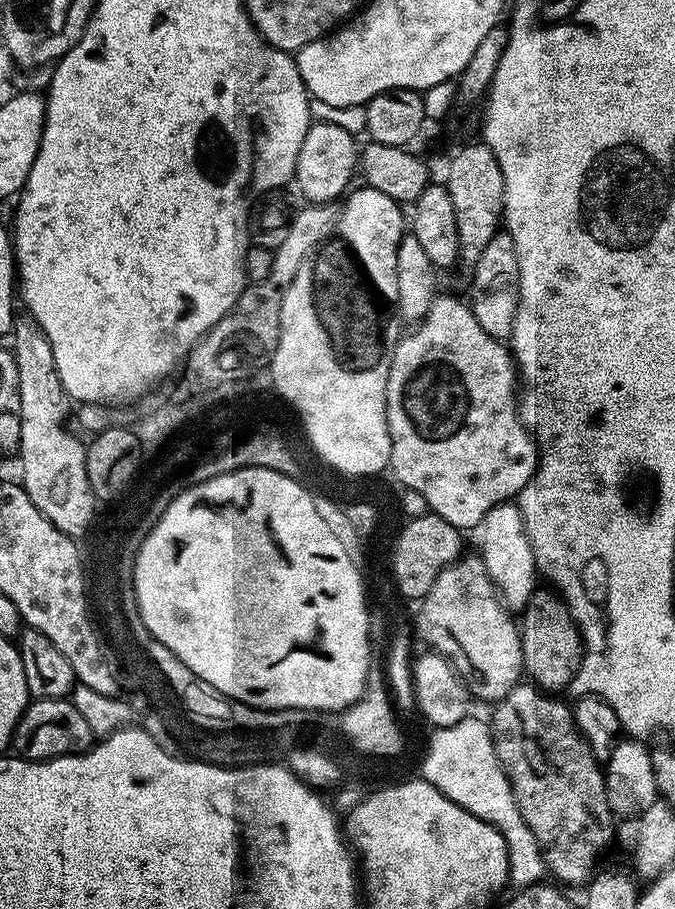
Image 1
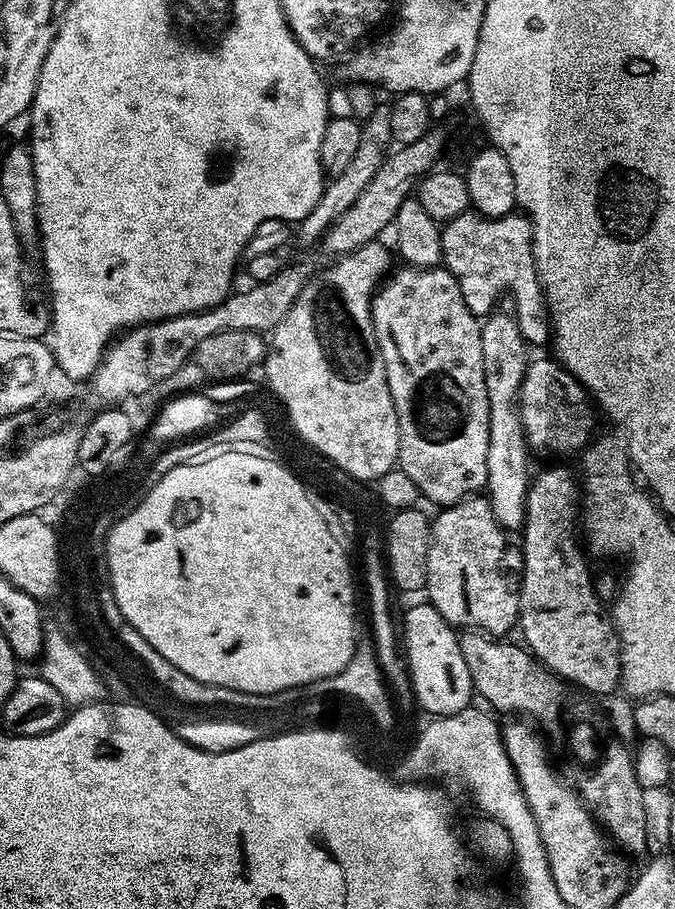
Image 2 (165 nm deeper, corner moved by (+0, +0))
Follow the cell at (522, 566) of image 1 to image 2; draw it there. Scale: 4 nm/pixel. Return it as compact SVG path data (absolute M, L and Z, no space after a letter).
M511 311L491 313L480 325L482 338L482 370L488 395L488 429L490 442L486 454L488 483L486 497L492 505L494 518L505 530L523 529L526 514L526 498L530 483L528 456L530 449L524 438L524 427L520 421L518 397L524 381L524 372L530 363L530 345L525 340Z

